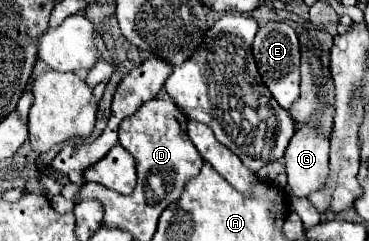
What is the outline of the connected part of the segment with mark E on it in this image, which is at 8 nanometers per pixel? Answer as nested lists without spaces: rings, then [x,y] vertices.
[[[266,22],[258,28],[258,34],[252,42],[252,54],[258,62],[260,76],[276,102],[288,110],[290,104],[294,104],[300,96],[298,84],[300,84],[300,48],[298,48],[298,36],[294,28],[286,22]]]

